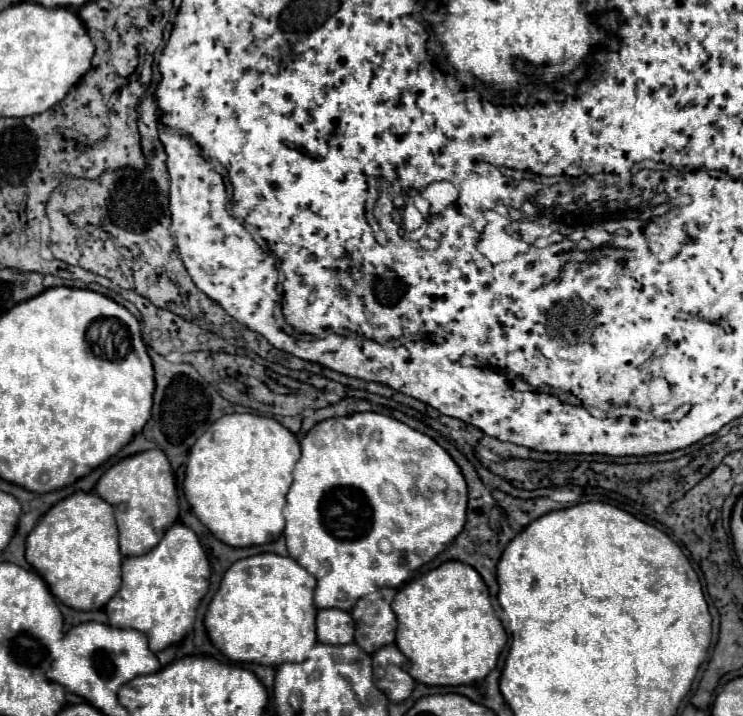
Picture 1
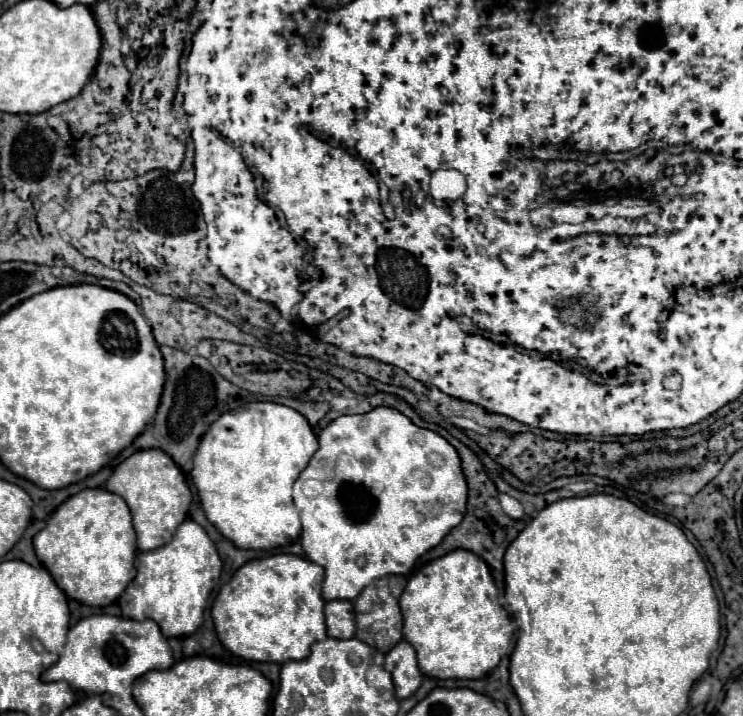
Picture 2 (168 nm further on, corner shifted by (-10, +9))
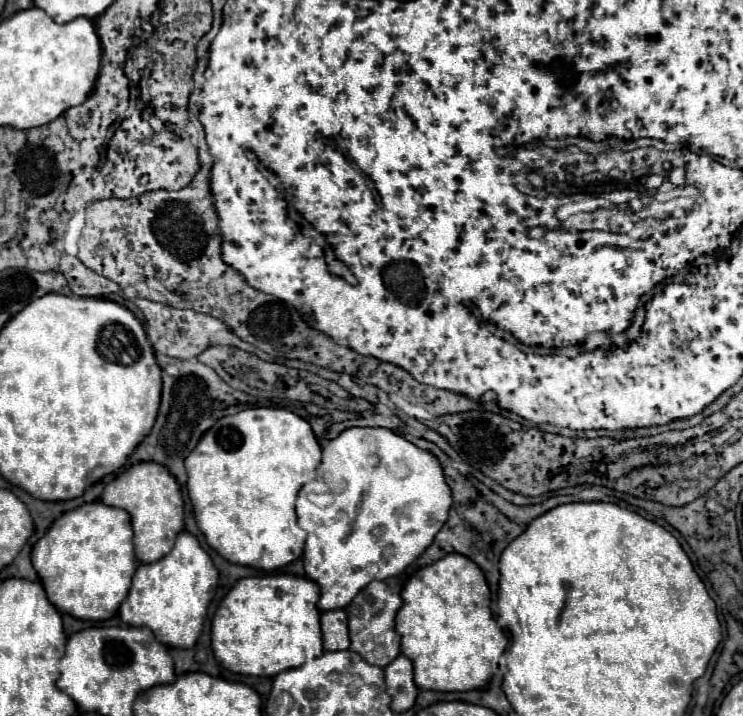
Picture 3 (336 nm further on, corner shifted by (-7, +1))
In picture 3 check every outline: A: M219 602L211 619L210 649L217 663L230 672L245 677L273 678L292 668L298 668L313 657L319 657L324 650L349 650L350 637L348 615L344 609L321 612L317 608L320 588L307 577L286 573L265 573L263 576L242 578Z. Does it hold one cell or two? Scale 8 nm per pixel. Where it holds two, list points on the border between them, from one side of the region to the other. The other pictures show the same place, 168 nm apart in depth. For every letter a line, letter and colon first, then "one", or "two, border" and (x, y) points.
A: two, border (321, 612), (319, 626), (323, 650)

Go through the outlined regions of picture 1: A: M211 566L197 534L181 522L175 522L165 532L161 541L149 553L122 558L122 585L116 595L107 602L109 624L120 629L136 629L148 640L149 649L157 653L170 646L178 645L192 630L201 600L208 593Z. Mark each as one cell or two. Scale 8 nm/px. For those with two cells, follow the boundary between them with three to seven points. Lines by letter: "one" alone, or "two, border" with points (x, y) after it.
A: one

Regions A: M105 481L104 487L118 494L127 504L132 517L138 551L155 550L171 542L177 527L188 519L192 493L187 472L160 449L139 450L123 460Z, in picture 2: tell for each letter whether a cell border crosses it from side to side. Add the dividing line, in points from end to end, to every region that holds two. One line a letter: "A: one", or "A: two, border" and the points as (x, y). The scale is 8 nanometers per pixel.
A: one

